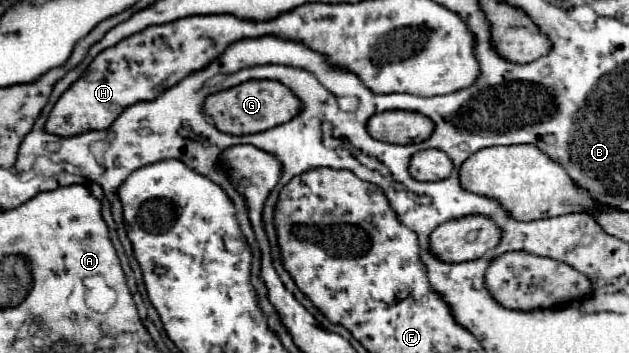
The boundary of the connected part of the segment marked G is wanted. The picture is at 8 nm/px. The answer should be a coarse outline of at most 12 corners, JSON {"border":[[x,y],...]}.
{"border":[[268,79],[204,99],[204,113],[228,135],[272,129],[302,105]]}

